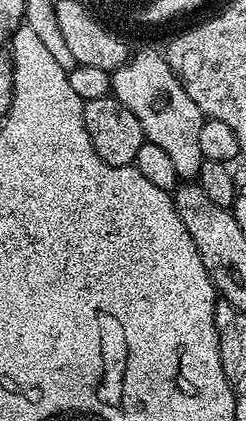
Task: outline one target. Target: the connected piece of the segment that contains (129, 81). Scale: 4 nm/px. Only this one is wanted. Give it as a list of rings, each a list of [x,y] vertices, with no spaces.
[[[141,49],[137,53],[136,50],[129,60],[113,70],[111,93],[123,107],[127,107],[127,111],[133,112],[135,119],[139,119],[145,140],[158,145],[171,158],[178,178],[196,179],[201,162],[205,160],[203,151],[199,151],[199,127],[203,127],[206,118],[173,74],[164,52]]]

